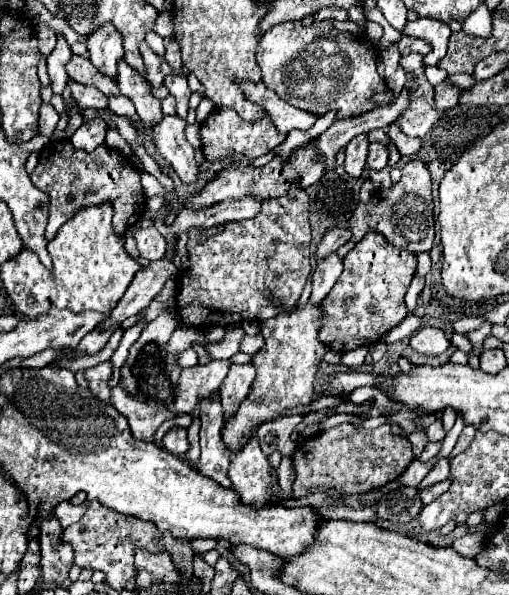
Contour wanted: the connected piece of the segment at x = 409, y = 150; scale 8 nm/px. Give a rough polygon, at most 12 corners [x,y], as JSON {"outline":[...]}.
{"outline":[[394,123],[388,136],[402,156],[416,154],[421,139],[404,135]]}

